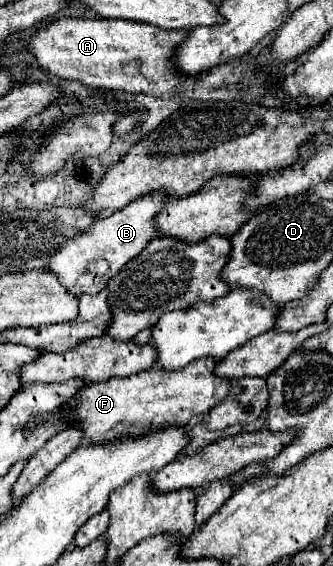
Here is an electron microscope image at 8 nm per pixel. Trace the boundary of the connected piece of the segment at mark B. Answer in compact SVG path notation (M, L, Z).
M164 192L146 194L144 198L132 200L122 210L98 218L90 230L78 234L76 238L68 240L60 246L52 256L48 256L48 272L56 272L62 286L72 296L80 294L98 294L108 280L134 256L138 256L152 238L158 238L158 232L152 226L152 218L160 212L164 202Z

